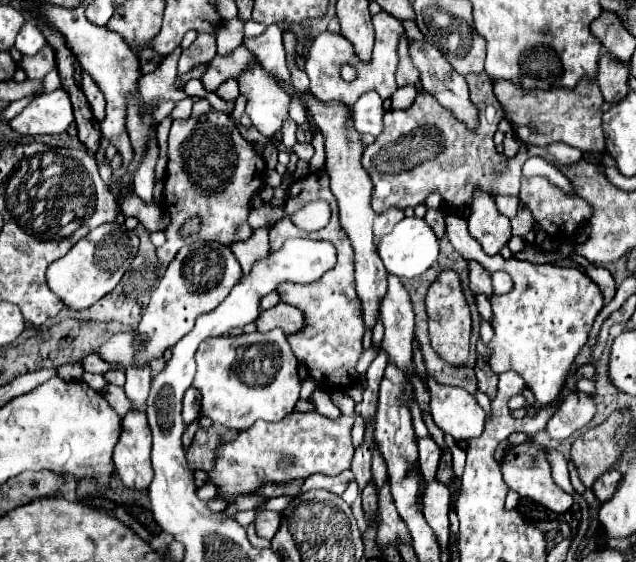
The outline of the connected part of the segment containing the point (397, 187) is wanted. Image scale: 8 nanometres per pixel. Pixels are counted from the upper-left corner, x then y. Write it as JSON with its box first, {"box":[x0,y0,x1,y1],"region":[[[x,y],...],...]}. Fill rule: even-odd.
{"box":[362,93,582,213],"region":[[[418,93],[410,109],[386,111],[384,131],[372,145],[366,147],[362,155],[362,165],[374,181],[374,213],[384,213],[390,207],[416,207],[418,203],[426,201],[430,191],[438,191],[442,199],[452,207],[468,205],[476,189],[496,195],[516,195],[520,191],[522,163],[530,155],[540,155],[558,169],[572,167],[582,159],[582,151],[572,149],[570,145],[550,145],[548,149],[522,145],[518,155],[508,161],[508,173],[492,177],[492,165],[504,161],[504,155],[496,151],[493,142],[497,130],[495,123],[497,125],[499,122],[488,123],[488,119],[480,119],[480,129],[476,133],[468,133],[464,125],[452,121],[452,115],[444,113],[444,109],[440,109],[440,105],[436,105],[436,99],[428,93]]]}

